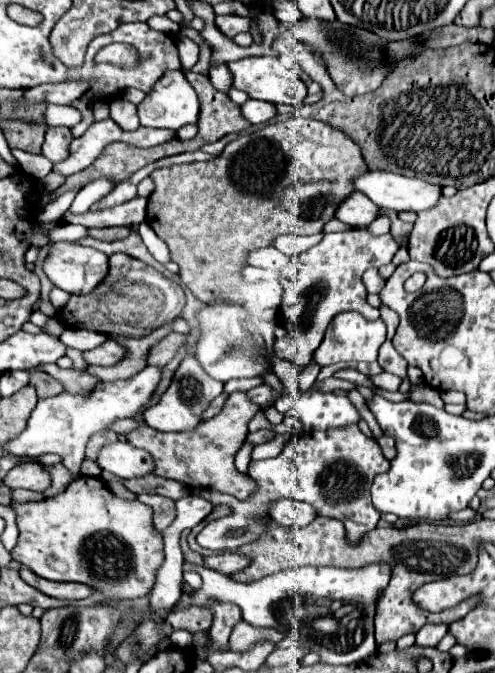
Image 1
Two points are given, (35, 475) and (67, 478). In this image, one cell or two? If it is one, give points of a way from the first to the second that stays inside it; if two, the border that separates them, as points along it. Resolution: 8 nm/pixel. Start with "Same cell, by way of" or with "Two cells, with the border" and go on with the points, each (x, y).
Two cells, with the border (42, 465), (42, 467), (49, 473), (49, 476), (51, 477), (51, 485), (43, 492)

